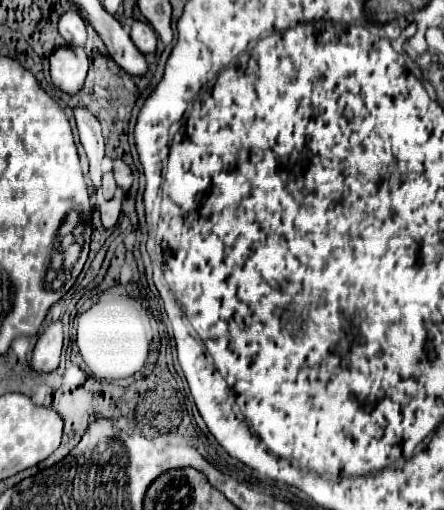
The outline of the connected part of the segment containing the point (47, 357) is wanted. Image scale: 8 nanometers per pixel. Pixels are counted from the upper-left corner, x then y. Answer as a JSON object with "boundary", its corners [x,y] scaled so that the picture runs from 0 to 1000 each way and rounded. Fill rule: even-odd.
{"boundary":[[[119,627],[97,655],[88,659],[79,686],[74,686],[74,706],[70,718],[83,729],[119,729],[133,714],[133,698],[137,698],[137,682],[142,682],[142,635],[133,627]]]}

